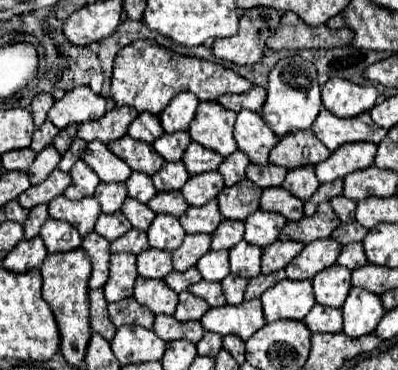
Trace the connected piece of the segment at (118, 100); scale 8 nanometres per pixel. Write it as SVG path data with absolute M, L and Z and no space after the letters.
M140 40L138 44L130 44L130 48L122 48L122 52L118 52L118 58L114 60L110 98L116 106L134 106L138 114L160 114L176 94L186 90L192 92L200 102L206 102L216 100L222 94L244 94L250 86L252 84L246 82L246 78L240 78L236 72L224 68L222 64L178 56L158 46L156 42Z

